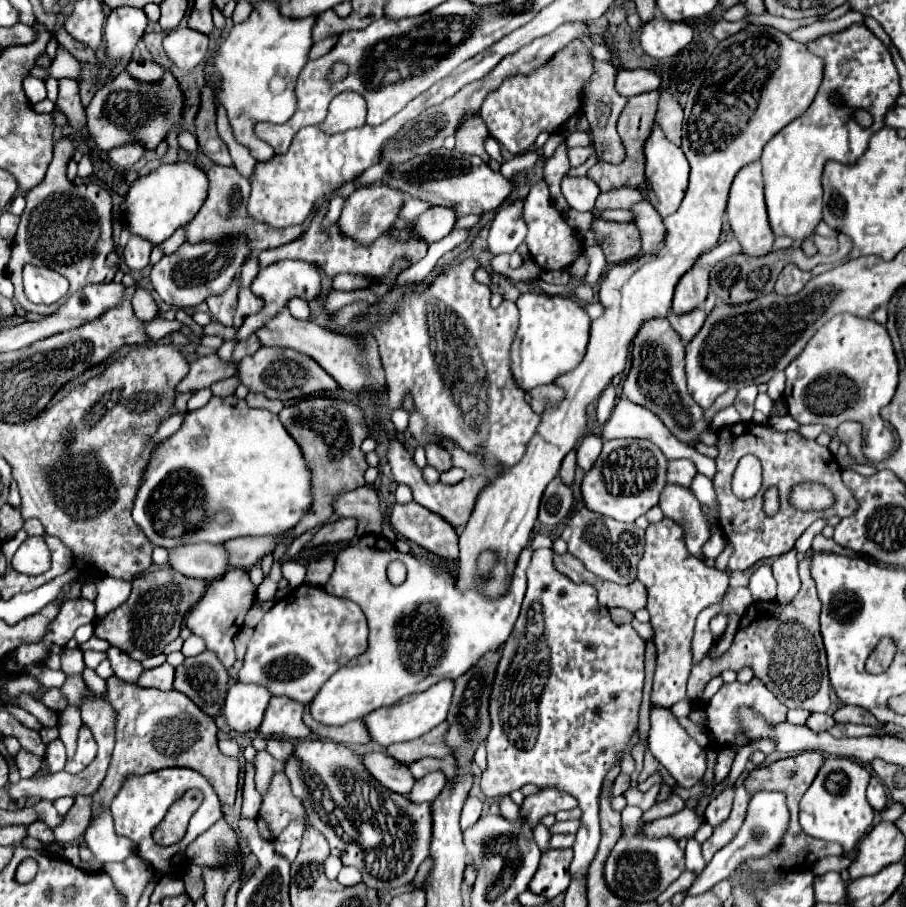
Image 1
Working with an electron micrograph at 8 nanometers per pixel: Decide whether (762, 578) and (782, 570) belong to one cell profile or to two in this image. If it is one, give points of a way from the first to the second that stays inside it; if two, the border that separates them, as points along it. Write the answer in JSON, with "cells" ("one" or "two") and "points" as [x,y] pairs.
{"cells":"two","points":[[769,562],[772,568],[773,576],[775,577],[777,583],[776,599]]}

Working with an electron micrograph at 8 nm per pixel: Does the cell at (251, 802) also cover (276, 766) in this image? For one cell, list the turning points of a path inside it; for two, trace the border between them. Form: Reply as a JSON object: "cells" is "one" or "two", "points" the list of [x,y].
{"cells":"two","points":[[254,763],[254,771],[256,771],[254,777],[255,786],[257,787],[259,794],[262,795]]}

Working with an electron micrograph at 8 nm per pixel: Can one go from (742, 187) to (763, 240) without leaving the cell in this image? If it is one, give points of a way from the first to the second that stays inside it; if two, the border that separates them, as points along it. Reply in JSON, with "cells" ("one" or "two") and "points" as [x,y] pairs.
{"cells":"one","points":[[761,242]]}

